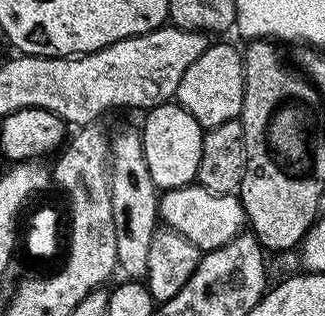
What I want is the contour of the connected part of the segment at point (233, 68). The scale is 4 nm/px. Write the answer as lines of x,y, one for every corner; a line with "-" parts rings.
218,40
210,45
204,52
204,56
198,57
192,65
189,66
188,72
180,79
176,101
178,105
183,106
192,116
202,125
203,131
216,128
225,122
235,121
242,113
244,104
244,64
242,63
243,51
237,50
234,46

